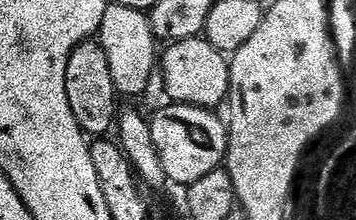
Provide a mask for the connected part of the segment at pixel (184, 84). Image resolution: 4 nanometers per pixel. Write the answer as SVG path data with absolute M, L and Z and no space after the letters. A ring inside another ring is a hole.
M198 36L166 45L159 58L159 71L165 78L166 92L173 104L202 106L204 110L216 111L226 105L229 97L229 64L226 55L206 38Z

